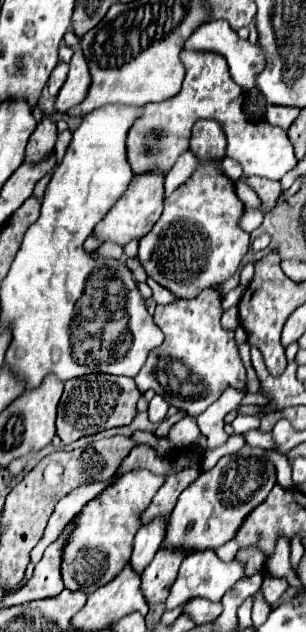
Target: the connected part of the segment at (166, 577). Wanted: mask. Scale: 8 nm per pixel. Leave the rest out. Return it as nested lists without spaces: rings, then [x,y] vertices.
[[[160,549],[152,563],[142,573],[142,595],[148,605],[164,603],[170,591],[170,583],[174,583],[178,575],[178,567],[184,559],[184,551],[166,551]]]

